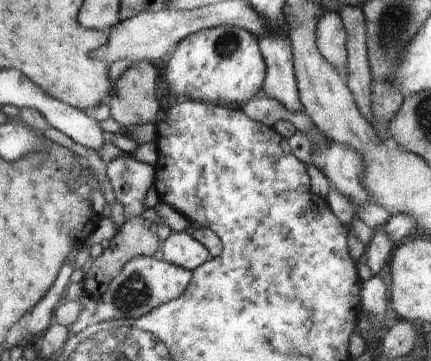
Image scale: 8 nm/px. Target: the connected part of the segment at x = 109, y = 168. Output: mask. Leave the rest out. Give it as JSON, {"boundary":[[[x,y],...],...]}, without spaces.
{"boundary":[[[122,151],[106,164],[105,174],[114,191],[116,203],[124,208],[126,219],[140,216],[146,208],[146,192],[155,182],[154,167]]]}

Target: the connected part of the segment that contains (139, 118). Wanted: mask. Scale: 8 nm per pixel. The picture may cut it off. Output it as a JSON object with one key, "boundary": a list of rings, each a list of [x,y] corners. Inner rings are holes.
{"boundary":[[[138,60],[130,64],[116,80],[111,91],[111,117],[121,126],[138,126],[156,122],[160,104],[156,101],[156,78],[159,75],[151,61]]]}

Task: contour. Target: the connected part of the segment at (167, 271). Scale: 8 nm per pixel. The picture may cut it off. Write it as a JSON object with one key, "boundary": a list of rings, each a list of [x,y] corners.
{"boundary":[[[136,256],[129,260],[120,273],[110,282],[106,293],[98,299],[95,309],[100,322],[107,324],[122,323],[129,318],[141,318],[149,314],[150,310],[170,302],[186,290],[192,276],[192,271],[174,266],[153,256]]]}

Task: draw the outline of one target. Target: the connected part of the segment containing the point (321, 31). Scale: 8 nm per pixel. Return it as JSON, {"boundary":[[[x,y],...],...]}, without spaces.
{"boundary":[[[337,12],[320,15],[316,26],[316,45],[320,54],[343,76],[346,74],[347,32]]]}

